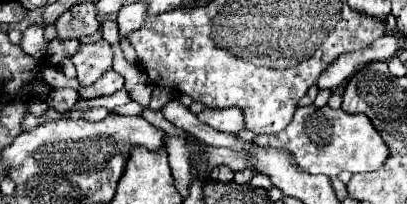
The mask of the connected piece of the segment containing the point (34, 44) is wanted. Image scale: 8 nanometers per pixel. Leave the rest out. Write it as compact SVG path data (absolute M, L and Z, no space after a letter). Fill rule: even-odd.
M40 23L30 25L24 33L22 33L22 41L20 47L26 55L34 57L36 61L44 61L46 59L46 47L48 43L44 41L44 27Z

